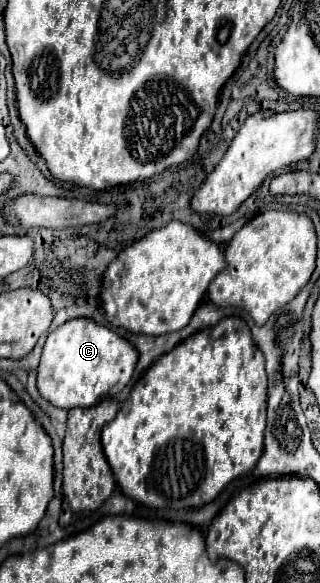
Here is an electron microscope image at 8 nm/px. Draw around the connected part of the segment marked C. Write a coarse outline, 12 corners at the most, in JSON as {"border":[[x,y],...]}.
{"border":[[93,318],[47,336],[37,388],[57,408],[119,394],[139,352]]}

